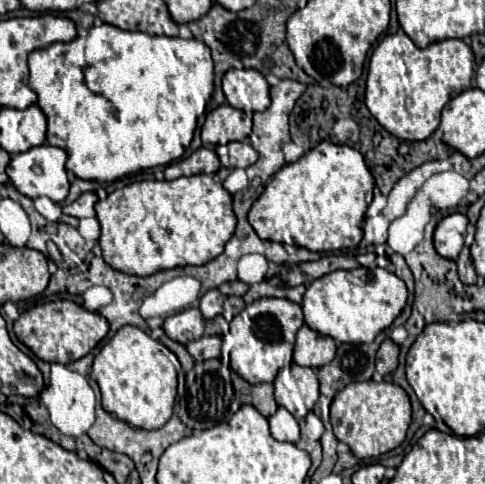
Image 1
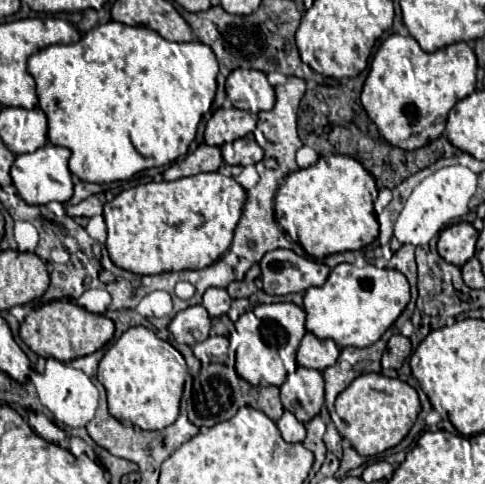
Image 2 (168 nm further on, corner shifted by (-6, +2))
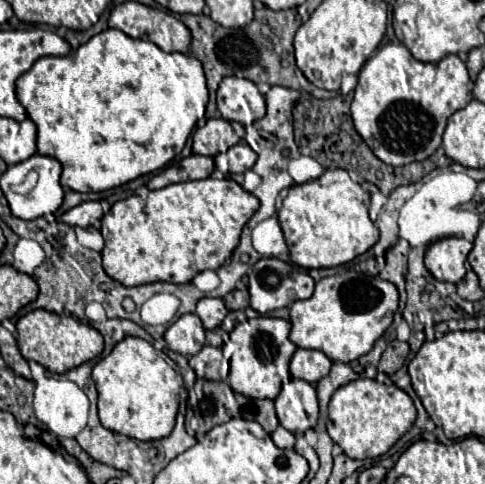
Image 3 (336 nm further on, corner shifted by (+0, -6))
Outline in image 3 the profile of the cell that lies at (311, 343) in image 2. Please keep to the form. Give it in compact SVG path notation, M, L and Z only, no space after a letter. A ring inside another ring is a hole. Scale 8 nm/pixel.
M297 348L291 358L289 371L292 378L305 380L309 384L319 382L331 370L331 360L319 350Z

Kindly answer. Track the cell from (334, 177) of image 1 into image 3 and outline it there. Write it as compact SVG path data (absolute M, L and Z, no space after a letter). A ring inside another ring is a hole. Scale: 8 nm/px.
M337 168L325 170L325 174L313 182L289 188L277 216L289 246L291 262L305 270L333 268L367 252L379 240L379 230L367 214L369 199L370 194L351 180L349 172Z

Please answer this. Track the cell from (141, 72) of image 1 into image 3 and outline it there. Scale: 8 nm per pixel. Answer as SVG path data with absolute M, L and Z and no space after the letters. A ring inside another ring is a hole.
M113 28L95 34L89 42L85 42L83 46L79 46L75 52L71 52L67 56L43 56L43 58L39 58L29 72L25 72L17 78L15 86L17 86L15 88L17 100L21 102L21 106L27 110L27 116L37 126L37 150L39 150L39 154L51 156L51 158L61 162L61 166L63 166L61 184L75 190L75 192L103 192L103 190L117 188L121 184L127 184L129 180L135 180L143 174L149 174L149 172L163 168L167 162L171 162L175 156L181 154L189 134L193 132L197 120L205 114L205 106L207 106L205 74L203 74L203 66L197 58L193 58L191 54L179 54L179 52L167 54L159 46L155 46L153 42L129 38L121 30L113 30Z

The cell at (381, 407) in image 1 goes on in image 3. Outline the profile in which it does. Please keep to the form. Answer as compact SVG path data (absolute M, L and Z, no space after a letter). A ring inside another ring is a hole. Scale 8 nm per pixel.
M353 380L341 386L329 402L329 418L334 426L327 426L327 432L335 444L343 448L349 458L365 460L385 454L415 422L417 410L409 394L395 384L381 384L377 380Z

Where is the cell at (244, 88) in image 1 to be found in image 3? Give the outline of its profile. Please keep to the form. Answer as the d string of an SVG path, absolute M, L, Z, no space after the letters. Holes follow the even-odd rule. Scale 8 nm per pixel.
M229 76L219 84L217 108L225 120L247 126L265 116L265 98L251 80Z

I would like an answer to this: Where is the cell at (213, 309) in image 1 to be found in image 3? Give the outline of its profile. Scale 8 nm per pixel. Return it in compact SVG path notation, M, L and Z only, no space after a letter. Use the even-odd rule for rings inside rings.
M201 298L197 302L197 310L195 310L195 314L201 318L205 330L213 330L213 328L221 326L227 312L229 310L221 298Z

